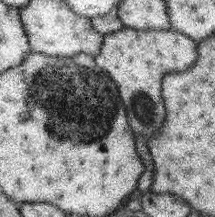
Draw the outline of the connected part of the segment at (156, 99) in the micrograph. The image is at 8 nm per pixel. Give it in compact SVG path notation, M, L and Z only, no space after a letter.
M122 28L104 35L99 54L94 57L118 87L120 100L126 107L126 115L134 133L152 137L162 127L166 109L162 103L162 79L168 72L184 71L198 59L197 42L191 37L170 29L139 30Z

